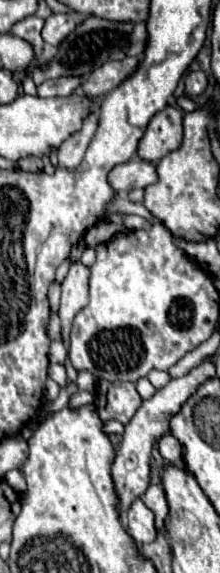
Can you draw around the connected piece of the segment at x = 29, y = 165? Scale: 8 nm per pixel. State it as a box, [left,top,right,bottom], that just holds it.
[17,157,43,171]

